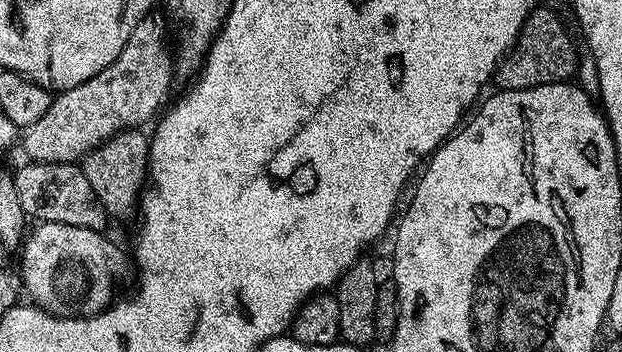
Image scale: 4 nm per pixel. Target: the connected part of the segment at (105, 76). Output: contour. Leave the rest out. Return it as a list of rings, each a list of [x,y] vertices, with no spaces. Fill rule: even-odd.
[[[145,18],[137,25],[137,29],[133,29],[125,49],[121,49],[113,65],[101,69],[97,77],[89,77],[89,81],[68,91],[60,91],[52,98],[45,117],[22,132],[21,147],[23,143],[28,160],[36,163],[75,163],[118,133],[142,128],[142,123],[150,124],[156,118],[155,110],[162,105],[171,87],[171,59],[163,45],[163,31],[153,19]]]

